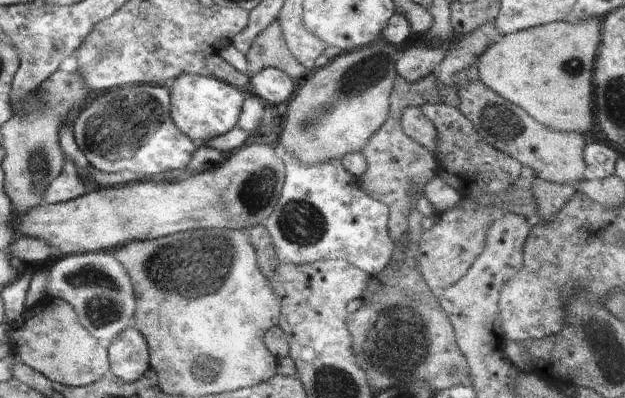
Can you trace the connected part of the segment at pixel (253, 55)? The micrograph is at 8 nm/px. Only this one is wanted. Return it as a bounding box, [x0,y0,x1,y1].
[245,20,308,81]

